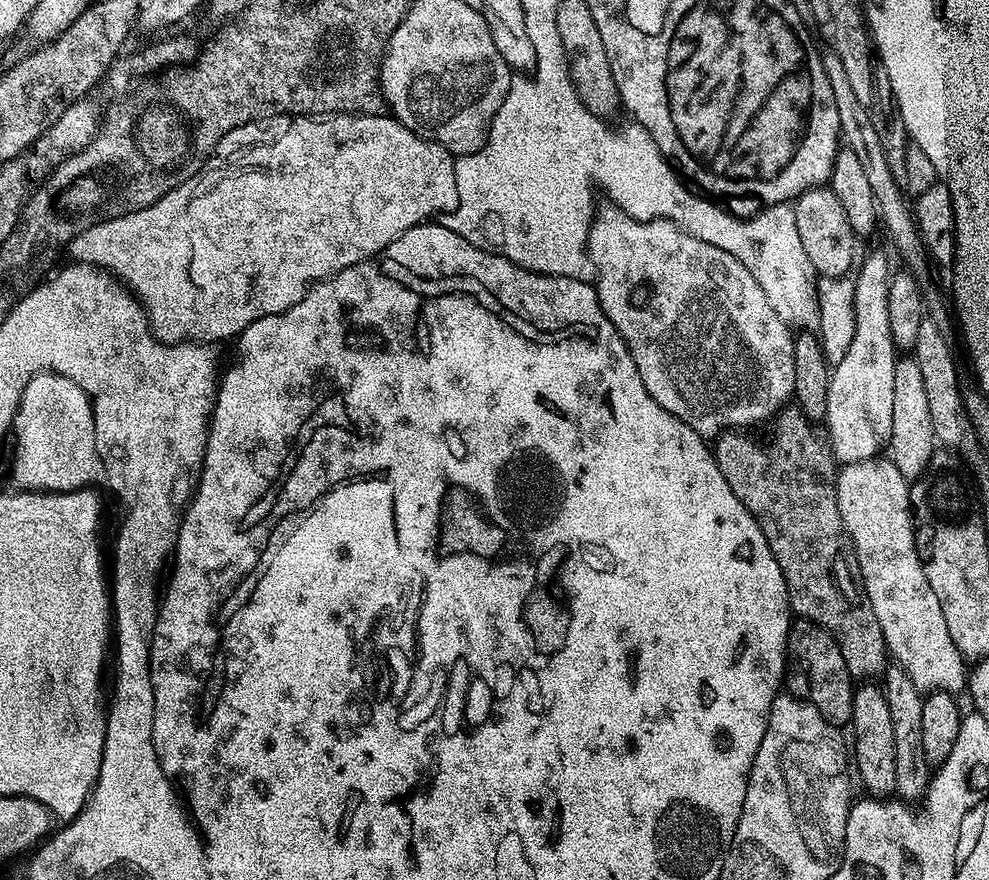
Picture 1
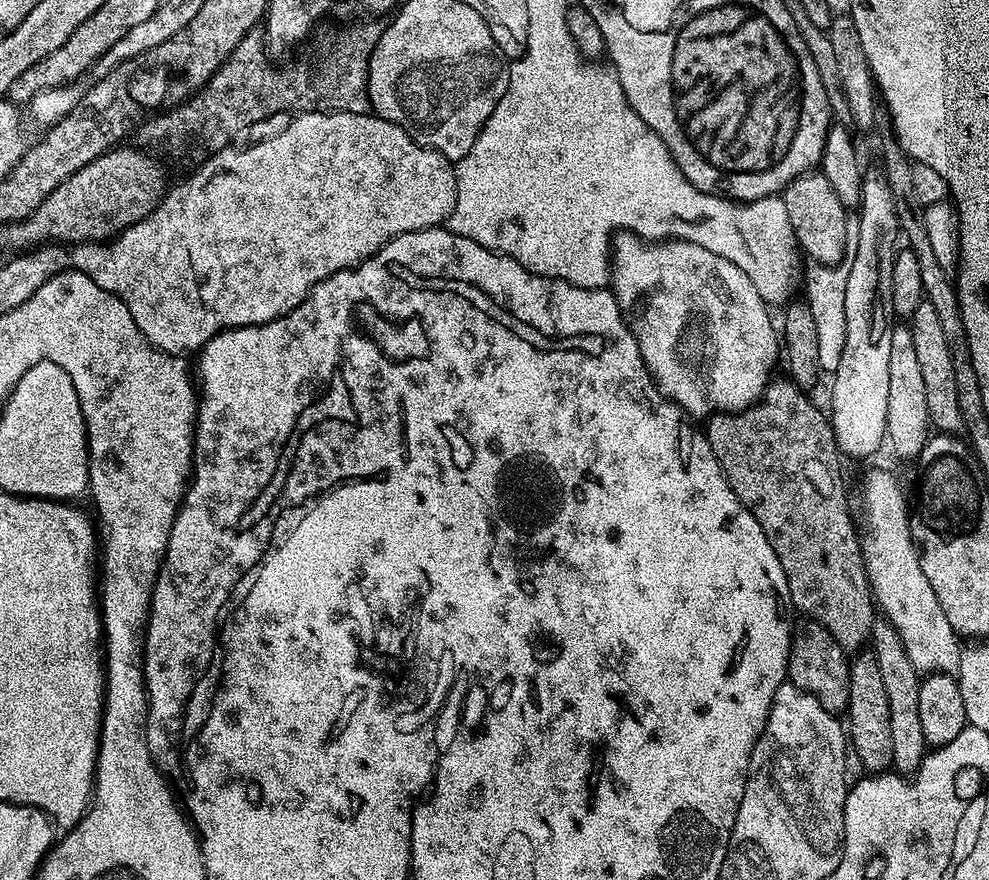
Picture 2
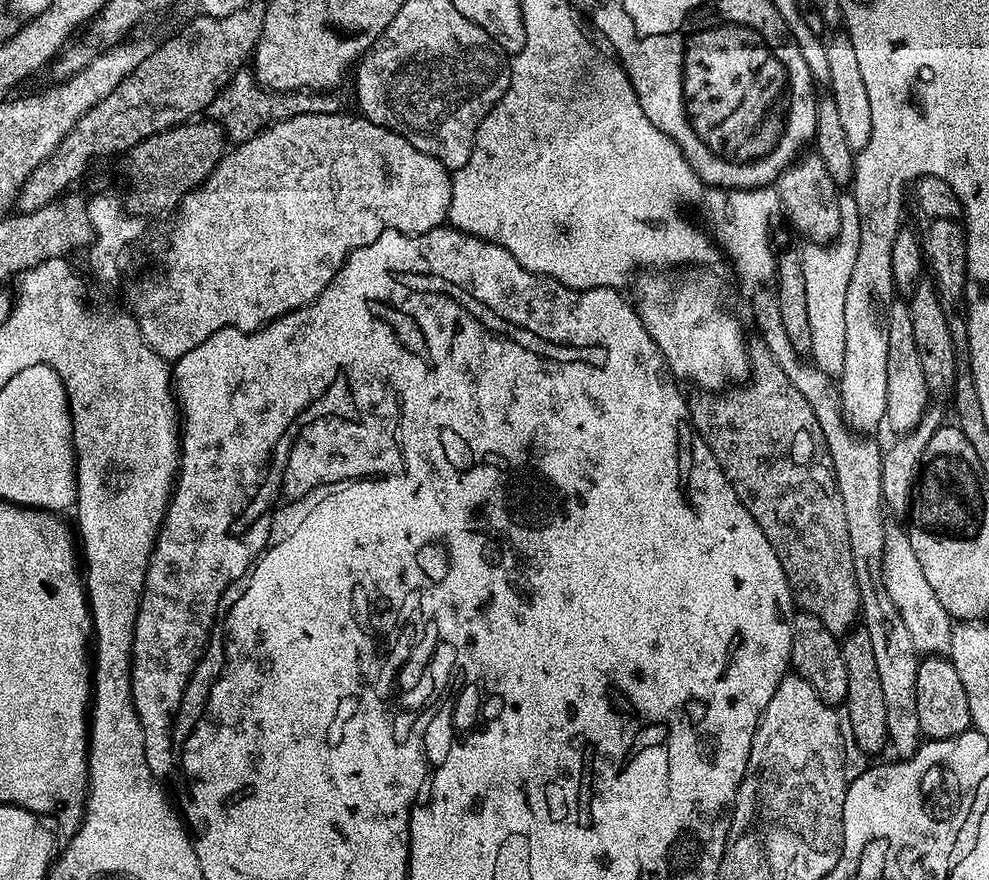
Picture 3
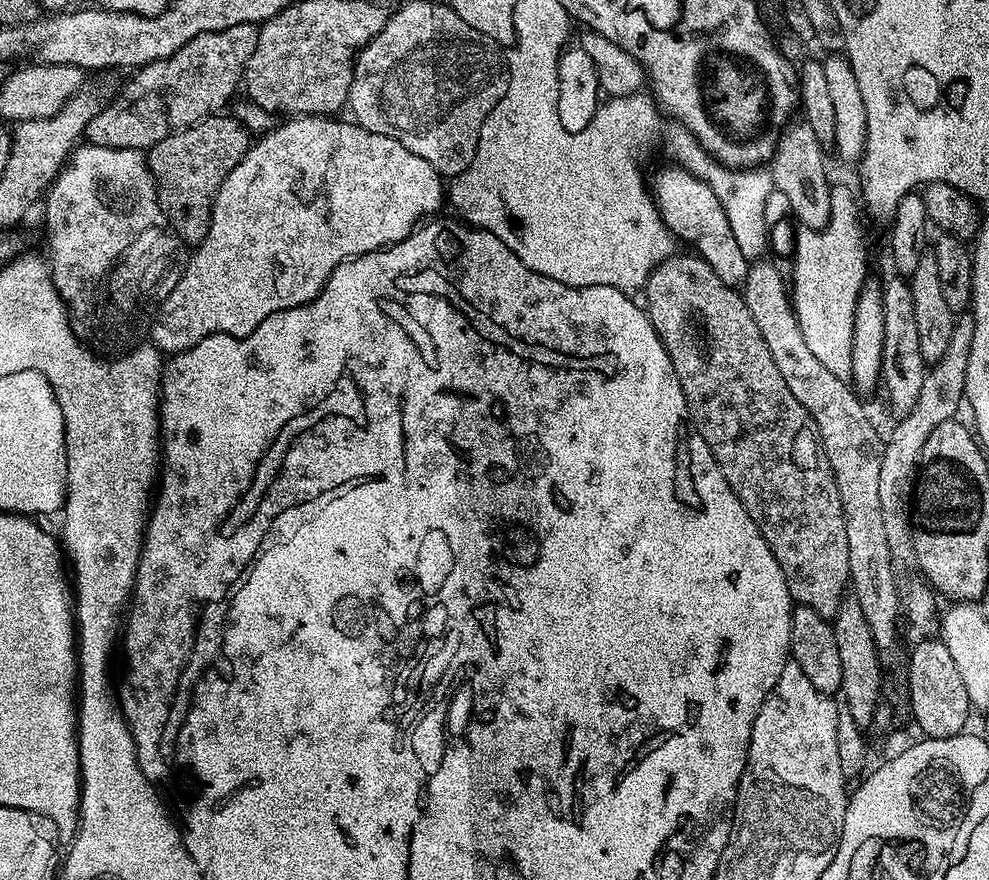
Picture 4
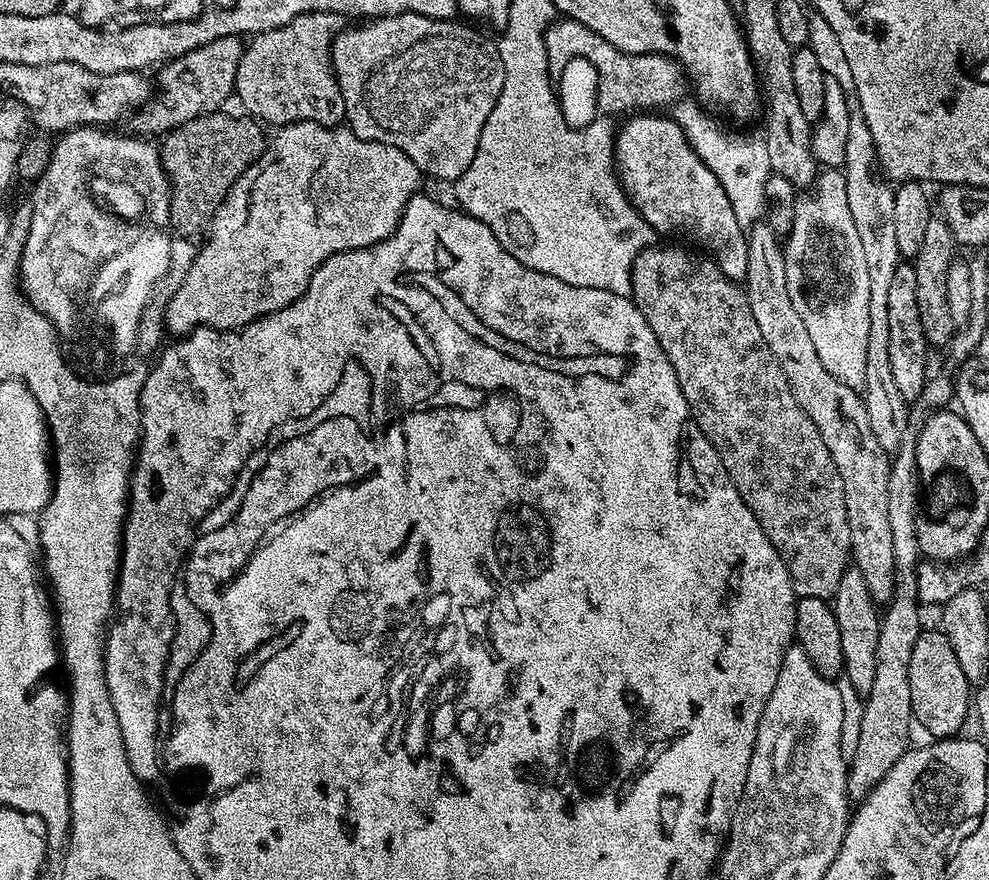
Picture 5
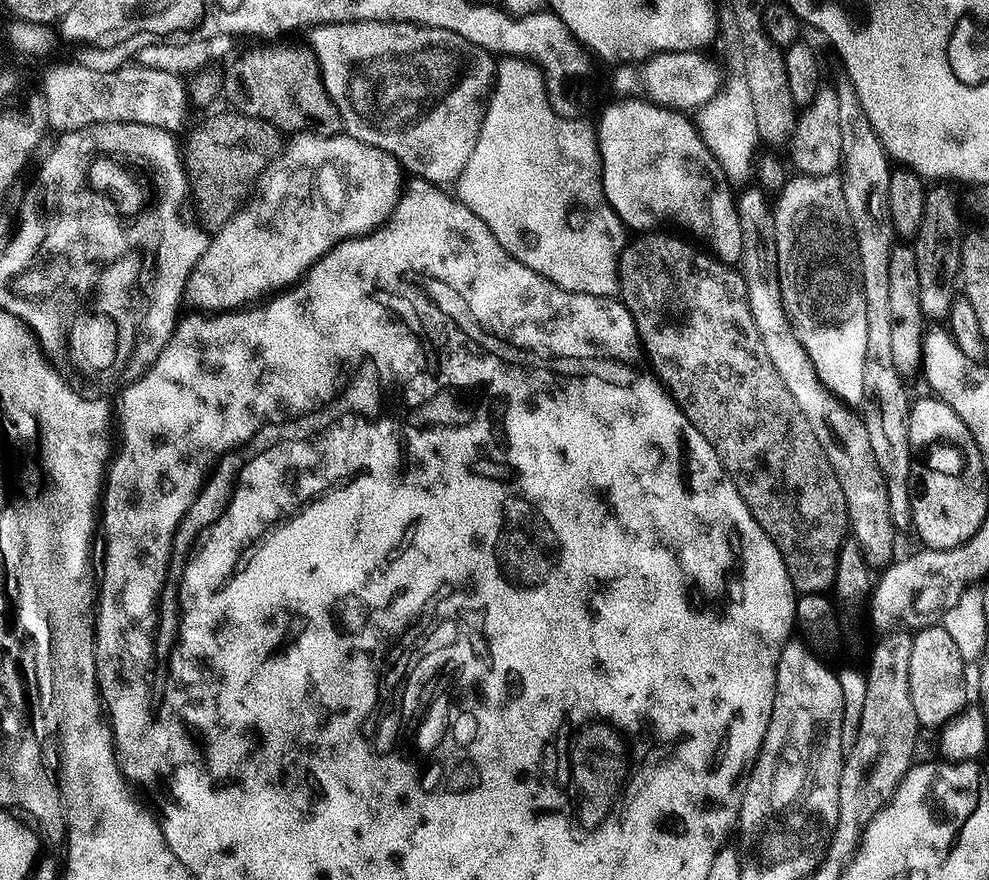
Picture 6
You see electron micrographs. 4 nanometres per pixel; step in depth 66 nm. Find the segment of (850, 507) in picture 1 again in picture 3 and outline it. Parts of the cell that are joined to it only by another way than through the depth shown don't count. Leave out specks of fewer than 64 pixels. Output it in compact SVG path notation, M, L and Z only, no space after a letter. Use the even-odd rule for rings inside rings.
M888 526L884 529L882 578L886 582L886 594L890 594L894 606L898 606L898 614L902 614L902 622L906 622L906 626L910 629L910 639L914 641L917 652L947 653L954 621L942 606L942 602L938 602L938 594L934 594L930 582L926 582L926 577L922 575L922 566L910 547L910 538L903 527Z

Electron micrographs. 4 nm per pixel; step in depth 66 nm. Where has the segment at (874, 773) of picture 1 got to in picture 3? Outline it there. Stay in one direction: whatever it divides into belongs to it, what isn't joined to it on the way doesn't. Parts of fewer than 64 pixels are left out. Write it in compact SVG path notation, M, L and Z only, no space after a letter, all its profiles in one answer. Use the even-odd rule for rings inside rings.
M856 626L843 637L840 649L846 662L846 714L854 730L854 742L869 754L880 752L888 744L886 730L886 701L882 694L882 685L878 675L878 665L874 659L874 649L870 643L870 634L862 626Z

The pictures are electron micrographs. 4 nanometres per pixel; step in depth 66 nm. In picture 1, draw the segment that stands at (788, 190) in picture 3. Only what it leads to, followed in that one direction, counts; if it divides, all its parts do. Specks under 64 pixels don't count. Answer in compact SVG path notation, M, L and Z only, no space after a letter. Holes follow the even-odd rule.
M821 186L806 190L801 196L796 197L792 209L794 222L798 222L798 238L802 238L806 258L810 258L810 262L815 266L817 277L847 277L857 263L858 237L856 231L850 226L850 222L846 222L846 210L842 210L842 202L838 202L831 187ZM852 263L854 263L853 268Z

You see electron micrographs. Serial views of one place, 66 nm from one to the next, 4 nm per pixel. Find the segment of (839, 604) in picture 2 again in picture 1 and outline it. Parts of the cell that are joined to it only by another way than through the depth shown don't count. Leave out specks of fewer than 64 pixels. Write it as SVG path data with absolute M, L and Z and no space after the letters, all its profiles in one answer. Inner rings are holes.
M785 406L776 413L771 425L772 436L765 440L755 440L744 430L725 430L715 437L714 455L722 478L730 482L730 490L738 494L738 502L750 510L754 522L762 530L778 566L788 591L788 606L797 617L821 624L832 635L834 642L842 650L846 670L853 681L872 682L883 677L890 663L888 647L874 618L870 598L864 593L860 582L860 571L856 554L852 551L852 540L844 529L842 514L838 514L838 498L834 477L838 471L837 461L832 455L828 433L823 427L808 420L803 410L797 406Z

